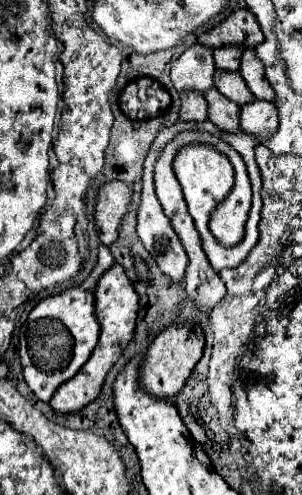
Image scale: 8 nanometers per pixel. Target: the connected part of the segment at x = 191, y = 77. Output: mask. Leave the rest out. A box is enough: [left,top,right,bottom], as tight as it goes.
[171,44,215,92]

